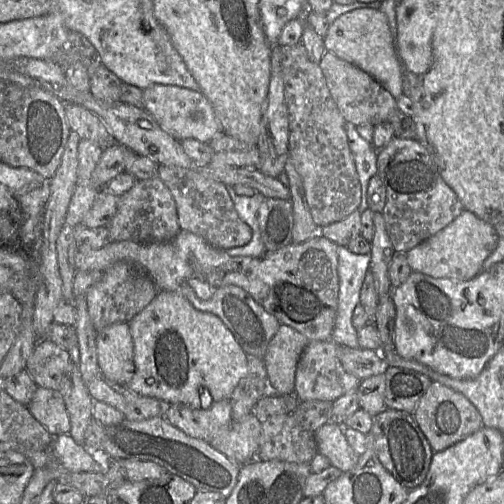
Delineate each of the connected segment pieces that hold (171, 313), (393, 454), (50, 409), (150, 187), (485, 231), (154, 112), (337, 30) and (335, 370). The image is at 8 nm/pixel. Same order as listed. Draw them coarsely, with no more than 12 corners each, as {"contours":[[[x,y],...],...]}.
{"contours":[[[159,291],[128,325],[125,385],[164,405],[230,399],[247,355],[218,316]],[[386,408],[371,435],[382,466],[408,491],[433,450],[413,413]],[[37,386],[27,406],[53,437],[69,433],[60,391]],[[159,176],[119,196],[110,242],[166,242],[181,230]],[[463,210],[406,252],[412,271],[467,281],[499,237]],[[153,84],[143,106],[178,141],[223,132],[200,90]],[[358,8],[328,27],[325,48],[397,99],[403,67],[387,16]],[[310,341],[296,368],[300,402],[334,402],[361,380],[338,344]]]}

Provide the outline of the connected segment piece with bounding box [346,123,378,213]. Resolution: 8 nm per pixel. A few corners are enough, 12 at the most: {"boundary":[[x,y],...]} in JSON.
{"boundary":[[346,123],[349,146],[361,184],[363,213],[369,180],[377,174],[377,152],[357,126]]}

